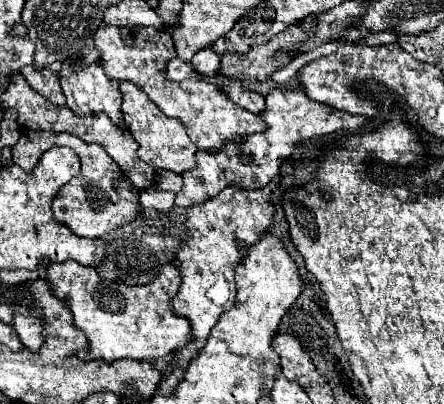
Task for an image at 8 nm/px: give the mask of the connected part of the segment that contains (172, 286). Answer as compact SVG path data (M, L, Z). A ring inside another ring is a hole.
M75 261L61 265L51 263L47 269L45 279L51 283L51 293L67 301L75 317L75 325L85 331L89 339L89 351L77 353L85 361L103 359L105 363L113 363L123 357L153 361L171 355L177 347L185 347L185 343L193 339L189 321L171 309L171 299L181 287L181 271L175 263L165 263L159 275L143 287L101 281L93 267L79 265Z

